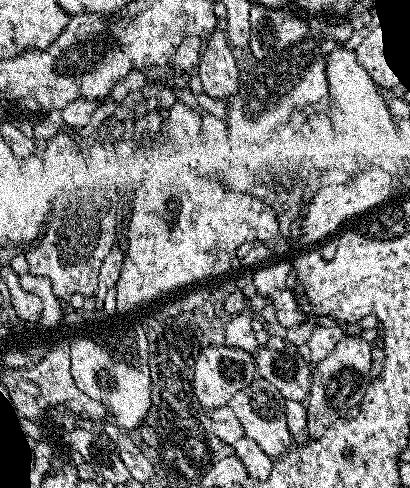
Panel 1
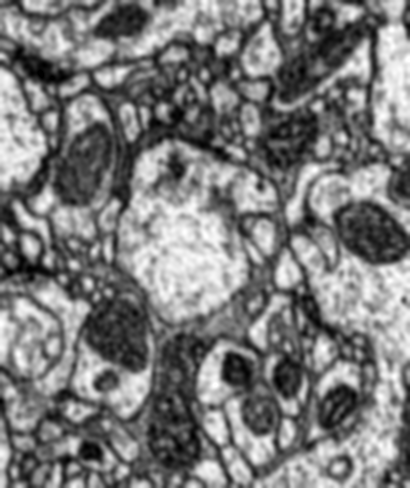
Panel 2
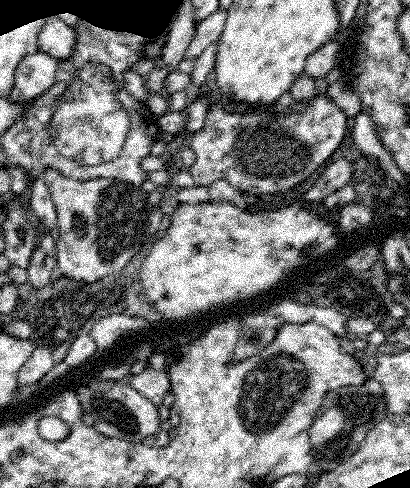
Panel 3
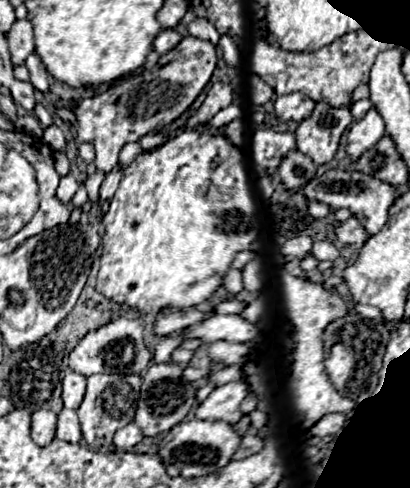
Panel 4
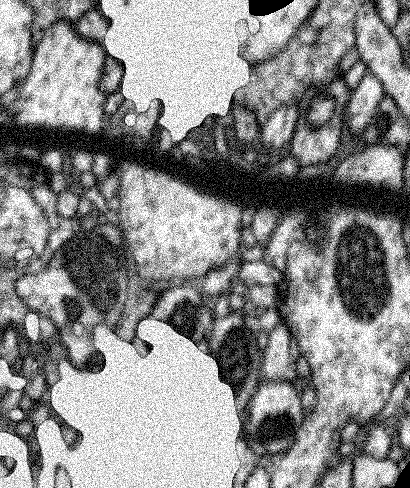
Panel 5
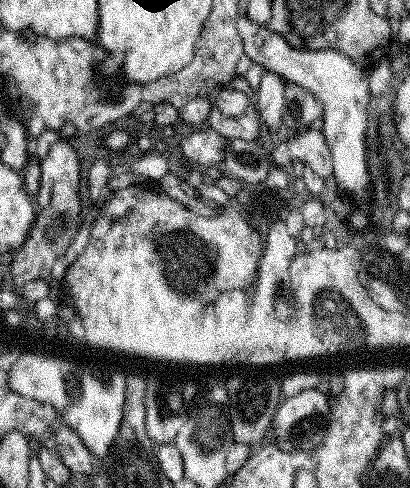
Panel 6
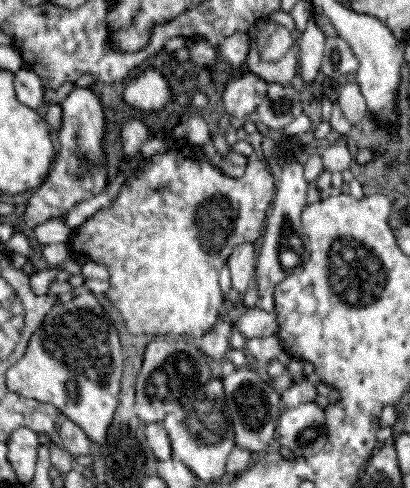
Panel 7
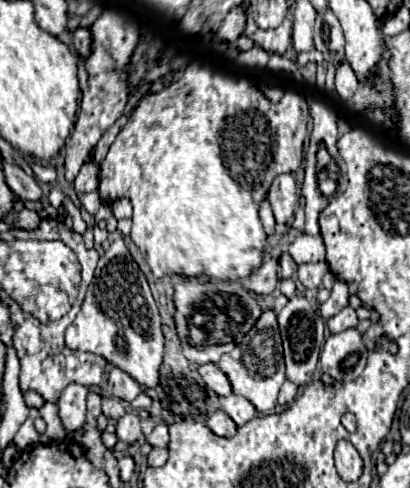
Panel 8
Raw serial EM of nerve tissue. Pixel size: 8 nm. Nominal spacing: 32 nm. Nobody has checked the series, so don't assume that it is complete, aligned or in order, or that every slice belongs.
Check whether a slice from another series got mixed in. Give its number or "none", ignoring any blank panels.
none

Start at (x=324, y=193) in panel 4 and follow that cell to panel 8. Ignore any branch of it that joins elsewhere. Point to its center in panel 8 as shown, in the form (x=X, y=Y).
(x=347, y=83)

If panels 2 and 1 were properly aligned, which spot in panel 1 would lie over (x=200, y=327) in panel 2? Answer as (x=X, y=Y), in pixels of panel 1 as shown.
(x=185, y=326)

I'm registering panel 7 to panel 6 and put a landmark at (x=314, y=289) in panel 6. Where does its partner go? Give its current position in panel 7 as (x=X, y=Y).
(x=329, y=235)

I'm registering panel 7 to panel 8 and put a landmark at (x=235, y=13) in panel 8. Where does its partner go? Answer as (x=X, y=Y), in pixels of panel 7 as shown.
(x=238, y=37)

